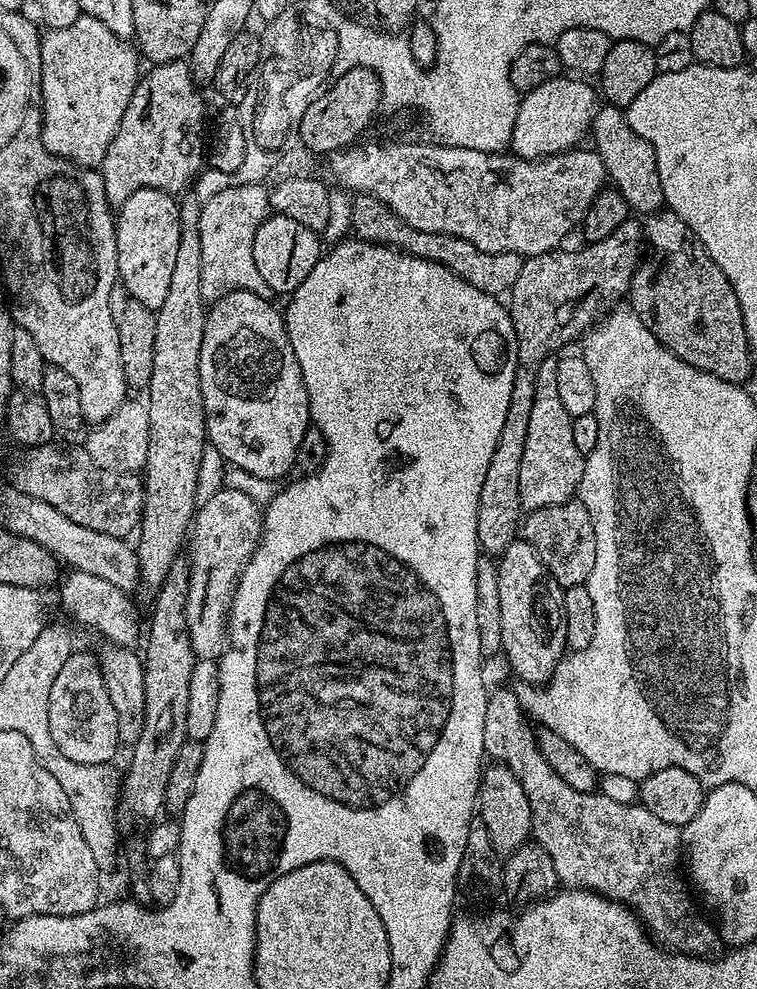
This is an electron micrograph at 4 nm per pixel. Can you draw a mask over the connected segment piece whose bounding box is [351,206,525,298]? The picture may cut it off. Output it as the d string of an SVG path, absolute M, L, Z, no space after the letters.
M356 206L352 209L351 231L361 240L368 240L371 244L386 244L390 248L408 252L412 256L426 258L430 262L438 262L449 268L454 274L458 274L466 282L470 282L470 286L478 286L478 290L497 298L503 297L503 292L504 295L511 293L514 282L518 282L518 274L522 274L525 257L513 252L490 254L478 250L478 246L474 246L462 238L426 234L422 230L414 230L408 224L401 224L400 219L389 208L372 207L376 208Z

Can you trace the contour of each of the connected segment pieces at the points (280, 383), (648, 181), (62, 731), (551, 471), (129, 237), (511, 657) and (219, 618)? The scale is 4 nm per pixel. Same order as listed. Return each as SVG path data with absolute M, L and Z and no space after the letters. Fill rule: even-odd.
M228 292L220 297L207 309L204 337L202 338L200 354L200 382L202 386L202 398L204 399L204 421L208 427L207 443L218 450L218 454L233 468L241 468L258 478L280 480L288 471L296 468L296 455L298 446L302 443L302 434L310 426L308 415L308 395L306 386L302 382L302 370L298 366L298 358L294 358L294 346L290 346L288 331L284 325L284 317L281 309L272 305L273 301L267 296L259 296L253 292Z
M605 103L597 107L590 129L591 138L596 143L593 144L594 150L604 163L607 179L611 181L616 191L620 192L633 213L651 214L665 207L654 150L650 142L646 142L646 138L642 138L632 129L628 124L627 115L617 105Z
M76 650L70 658L66 658L66 662L62 662L62 670L58 670L54 686L50 686L48 721L54 746L58 746L70 762L111 764L117 759L116 748L121 747L118 714L114 714L99 659L93 653L91 656L88 652Z
M555 355L547 356L536 375L534 406L530 406L530 427L526 430L526 450L522 450L522 470L518 470L518 494L524 510L554 506L577 495L584 473L585 453L574 446L574 417L566 414L558 394Z
M143 188L130 198L126 198L124 204L119 205L116 222L116 270L119 283L126 286L129 297L142 306L157 310L165 301L169 291L170 278L173 275L174 261L177 260L180 222L179 203L177 197L170 192L163 192L157 188Z
M517 538L498 557L499 601L502 612L502 656L526 684L543 686L566 655L564 589L542 566L542 558L528 541Z
M223 487L197 507L186 556L190 590L186 594L186 626L197 660L219 661L228 647L228 612L242 570L260 544L262 508L254 498L239 490Z

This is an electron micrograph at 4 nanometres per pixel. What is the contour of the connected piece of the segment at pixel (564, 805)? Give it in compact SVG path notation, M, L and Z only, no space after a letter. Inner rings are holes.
M511 687L500 688L497 692L495 690L489 691L488 701L486 702L486 722L482 722L482 742L484 743L485 753L495 763L504 764L510 770L514 770L514 778L518 778L518 782L522 782L522 790L526 790L526 798L530 802L532 836L534 837L535 843L542 845L546 850L546 854L550 854L550 859L554 862L557 881L561 885L570 888L586 888L590 892L597 892L600 896L606 897L607 900L617 900L619 904L624 904L628 908L631 908L640 917L640 922L644 925L648 935L661 948L669 952L679 952L681 956L698 956L701 958L712 958L717 955L716 947L721 947L722 944L717 929L714 927L713 921L703 911L700 911L700 913L692 909L692 900L688 897L689 889L686 887L686 884L686 889L684 889L684 884L680 881L680 872L682 876L681 829L670 826L670 822L662 822L662 818L657 818L655 814L650 814L650 810L646 810L638 802L635 804L610 802L610 798L606 798L596 792L579 792L578 790L574 790L574 786L566 786L566 782L562 782L562 778L558 778L558 774L554 774L554 770L550 770L550 765L546 762L546 758L542 758L542 754L538 750L538 742L536 741L536 732L534 731L533 725L526 715L526 709L520 704L519 698Z

